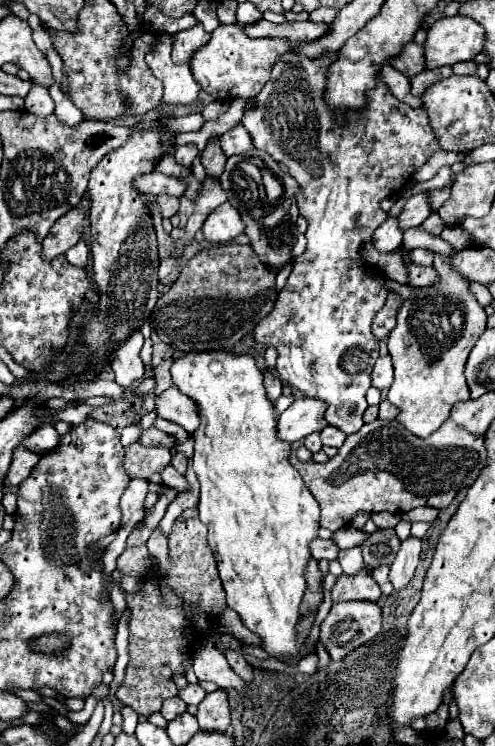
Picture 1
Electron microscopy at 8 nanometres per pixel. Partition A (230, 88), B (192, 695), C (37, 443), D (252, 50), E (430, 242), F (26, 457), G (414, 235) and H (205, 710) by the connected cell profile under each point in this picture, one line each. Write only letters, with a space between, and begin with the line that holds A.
A D
B
C
E G
F
H

